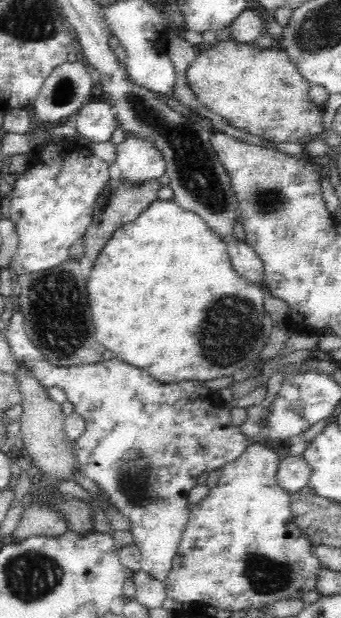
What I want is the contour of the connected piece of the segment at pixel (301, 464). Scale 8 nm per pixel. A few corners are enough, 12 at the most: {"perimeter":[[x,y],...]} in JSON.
{"perimeter":[[301,456],[280,460],[277,485],[287,494],[307,486],[308,463]]}

